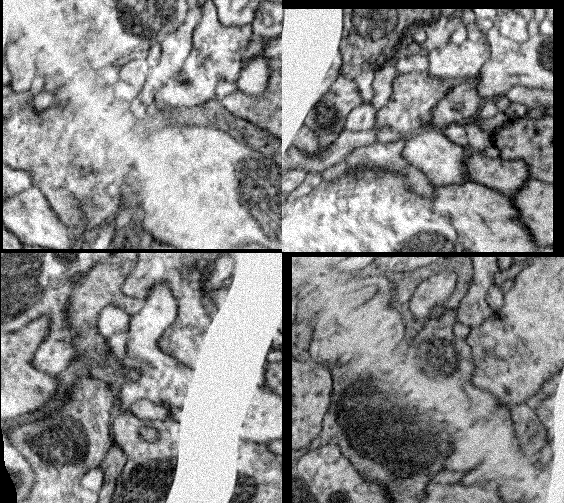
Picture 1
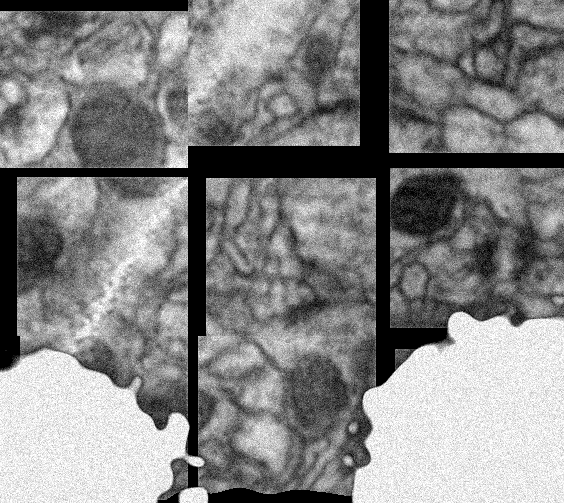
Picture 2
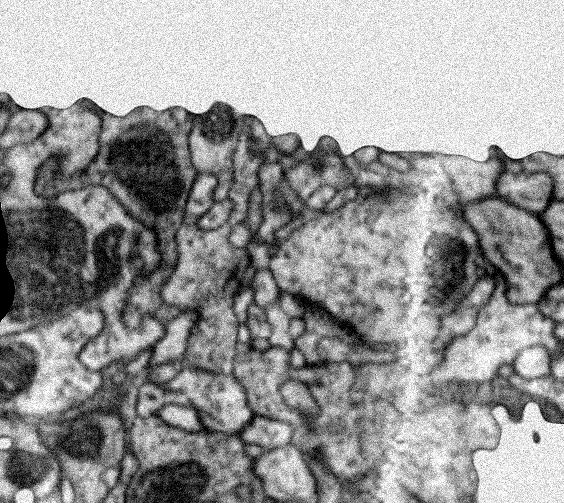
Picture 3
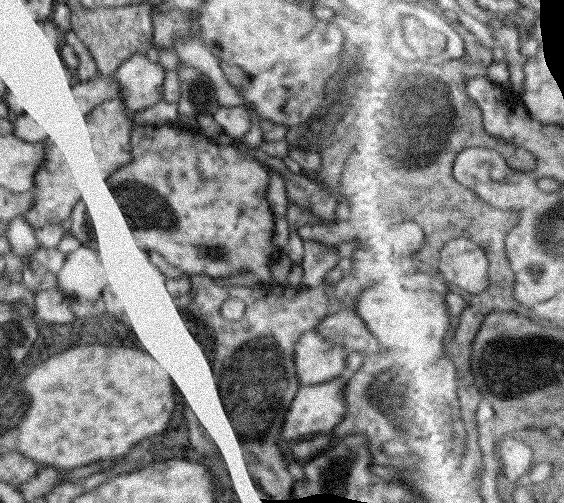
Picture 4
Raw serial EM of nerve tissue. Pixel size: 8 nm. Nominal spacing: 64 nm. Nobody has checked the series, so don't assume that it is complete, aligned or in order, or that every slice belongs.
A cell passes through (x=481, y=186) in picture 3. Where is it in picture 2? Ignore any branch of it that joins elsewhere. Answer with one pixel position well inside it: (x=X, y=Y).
(x=432, y=82)

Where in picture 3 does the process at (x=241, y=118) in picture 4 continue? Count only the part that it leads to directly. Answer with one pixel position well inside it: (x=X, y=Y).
(x=325, y=194)

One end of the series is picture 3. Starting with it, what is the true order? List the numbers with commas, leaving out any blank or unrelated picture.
3, 1, 2, 4

